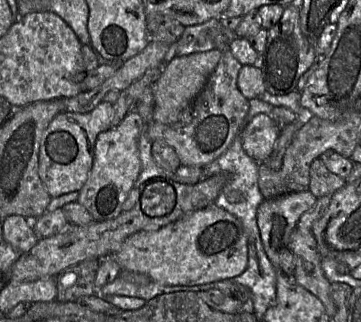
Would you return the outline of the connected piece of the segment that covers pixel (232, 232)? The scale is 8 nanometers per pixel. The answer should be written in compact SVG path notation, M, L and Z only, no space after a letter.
M211 205L159 229L131 235L112 257L120 268L145 274L162 285L202 285L242 274L248 264L248 242L240 220Z

